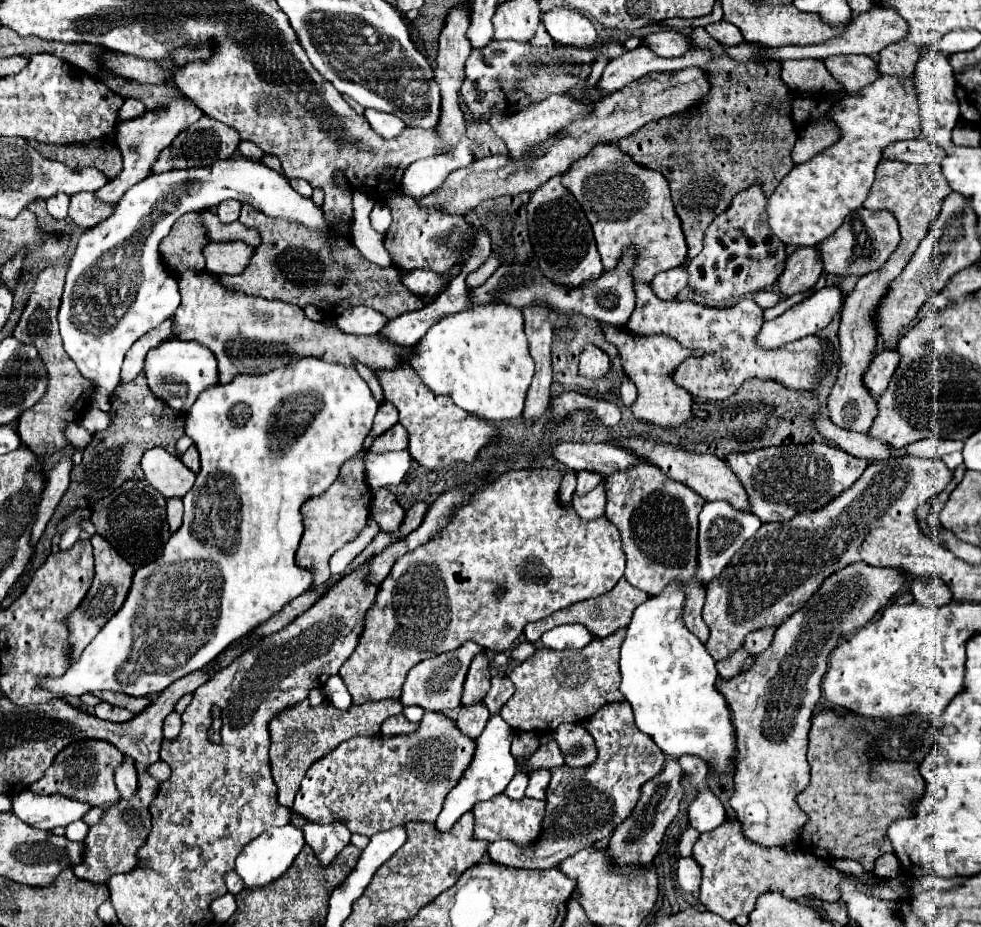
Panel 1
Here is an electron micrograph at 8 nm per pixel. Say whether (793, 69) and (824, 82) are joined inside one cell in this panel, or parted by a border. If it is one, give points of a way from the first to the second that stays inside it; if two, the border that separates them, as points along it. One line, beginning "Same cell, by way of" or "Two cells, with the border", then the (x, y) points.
Same cell, by way of (809, 79)

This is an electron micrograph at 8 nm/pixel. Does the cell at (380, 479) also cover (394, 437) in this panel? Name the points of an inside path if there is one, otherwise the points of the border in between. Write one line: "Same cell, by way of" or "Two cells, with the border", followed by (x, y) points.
Two cells, with the border (369, 451), (371, 451), (373, 454), (384, 454), (385, 452), (403, 451), (407, 449)

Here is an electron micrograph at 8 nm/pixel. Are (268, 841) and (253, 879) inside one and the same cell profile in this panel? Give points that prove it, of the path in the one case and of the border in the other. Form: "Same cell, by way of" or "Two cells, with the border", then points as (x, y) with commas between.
Same cell, by way of (260, 860)

